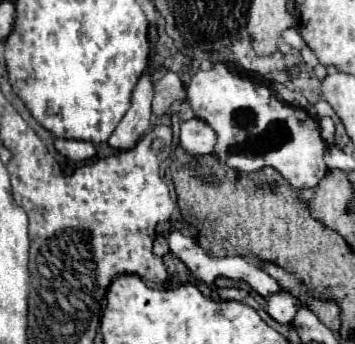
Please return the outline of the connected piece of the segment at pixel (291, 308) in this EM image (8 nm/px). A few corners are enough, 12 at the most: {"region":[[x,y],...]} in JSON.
{"region":[[286,291],[268,297],[266,311],[280,325],[292,325],[302,303]]}

